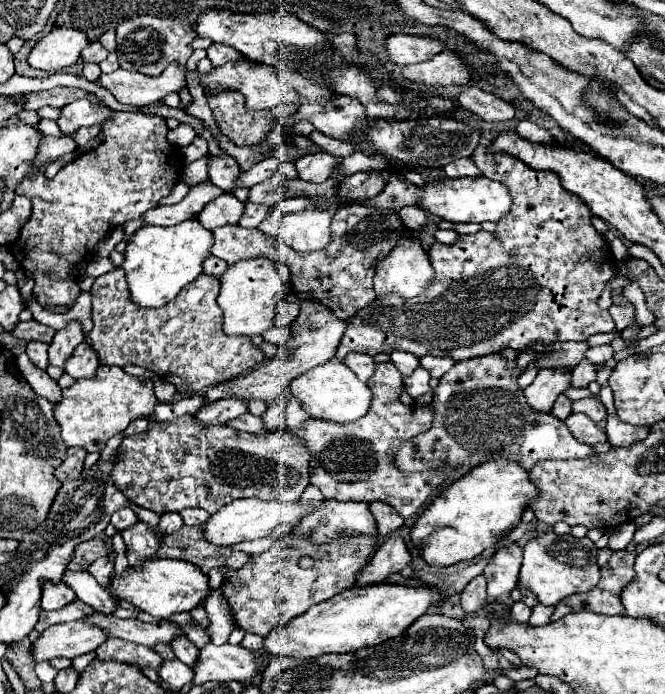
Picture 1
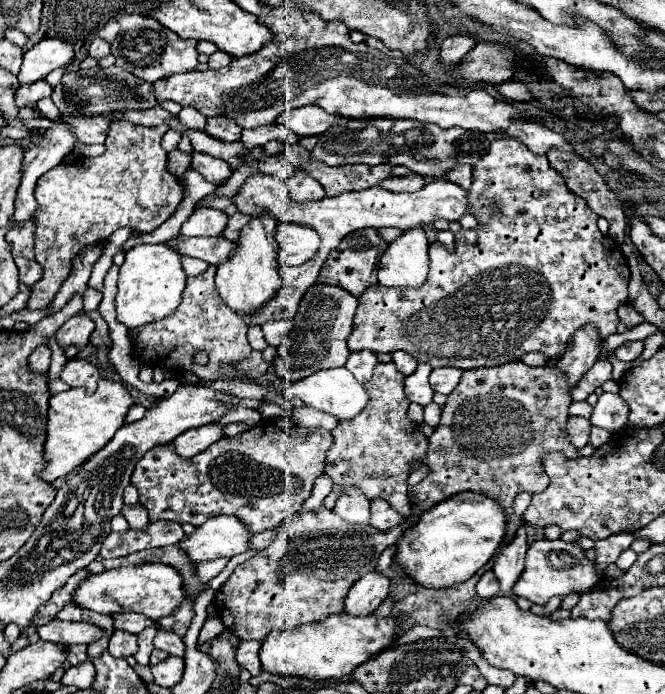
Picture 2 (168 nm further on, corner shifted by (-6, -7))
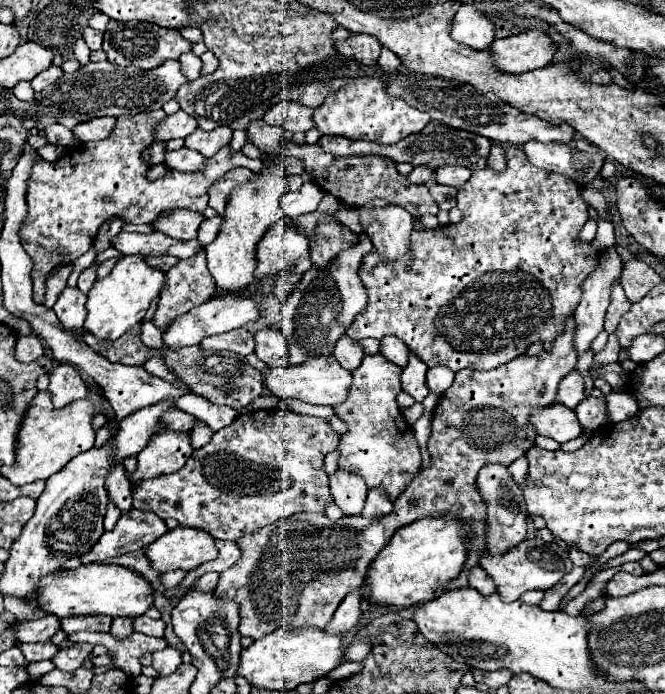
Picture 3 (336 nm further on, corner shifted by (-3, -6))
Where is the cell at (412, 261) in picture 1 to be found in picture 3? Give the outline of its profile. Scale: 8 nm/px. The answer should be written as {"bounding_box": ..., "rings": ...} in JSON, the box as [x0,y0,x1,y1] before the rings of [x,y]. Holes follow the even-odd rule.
{"bounding_box":[361,199,413,259],"rings":[[[371,199],[369,203],[361,205],[361,217],[365,225],[365,233],[371,237],[373,247],[379,251],[379,255],[385,259],[397,259],[407,253],[409,249],[409,235],[413,231],[413,217],[399,205],[389,205],[385,199]]]}

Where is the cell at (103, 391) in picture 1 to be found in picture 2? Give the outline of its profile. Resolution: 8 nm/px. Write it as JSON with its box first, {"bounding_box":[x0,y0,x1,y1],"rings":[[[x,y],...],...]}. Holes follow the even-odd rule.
{"bounding_box":[40,378,134,482],"rings":[[[108,378],[98,380],[98,388],[94,394],[88,394],[86,388],[70,388],[66,392],[54,394],[50,398],[48,410],[48,440],[46,454],[48,466],[40,474],[46,482],[54,482],[60,476],[70,474],[76,466],[84,464],[90,456],[94,456],[100,448],[104,448],[112,436],[124,426],[128,410],[134,406],[134,398],[122,382],[114,382]]]}

